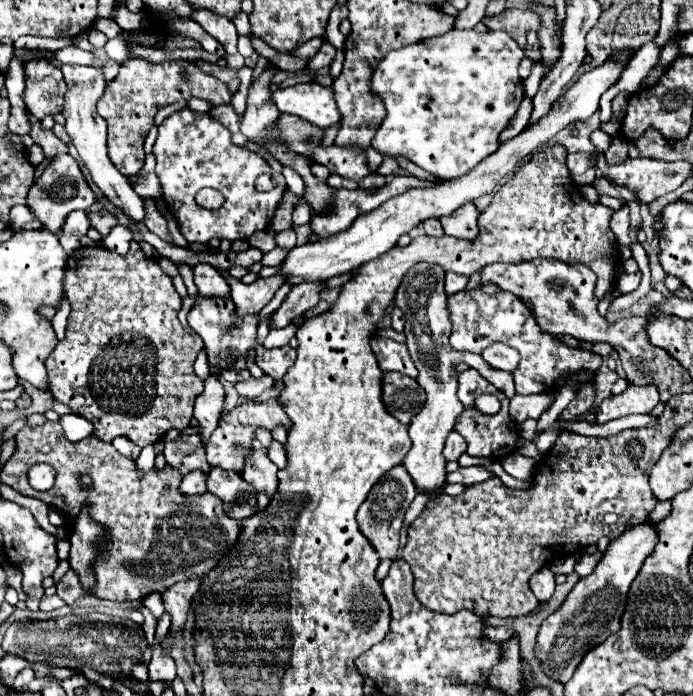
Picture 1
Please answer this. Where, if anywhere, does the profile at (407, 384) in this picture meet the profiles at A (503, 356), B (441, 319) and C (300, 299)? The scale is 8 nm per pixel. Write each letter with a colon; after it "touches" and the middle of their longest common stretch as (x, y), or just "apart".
A: apart
B: touches (423, 402)
C: apart

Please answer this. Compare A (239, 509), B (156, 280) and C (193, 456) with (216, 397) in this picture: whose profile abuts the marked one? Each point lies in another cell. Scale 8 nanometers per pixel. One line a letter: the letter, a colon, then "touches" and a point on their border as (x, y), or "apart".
A: apart
B: touches (196, 397)
C: touches (200, 440)

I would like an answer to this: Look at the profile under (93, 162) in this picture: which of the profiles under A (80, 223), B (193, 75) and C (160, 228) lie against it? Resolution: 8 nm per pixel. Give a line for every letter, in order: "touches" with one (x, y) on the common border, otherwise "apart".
A: apart
B: touches (106, 135)
C: touches (145, 210)

